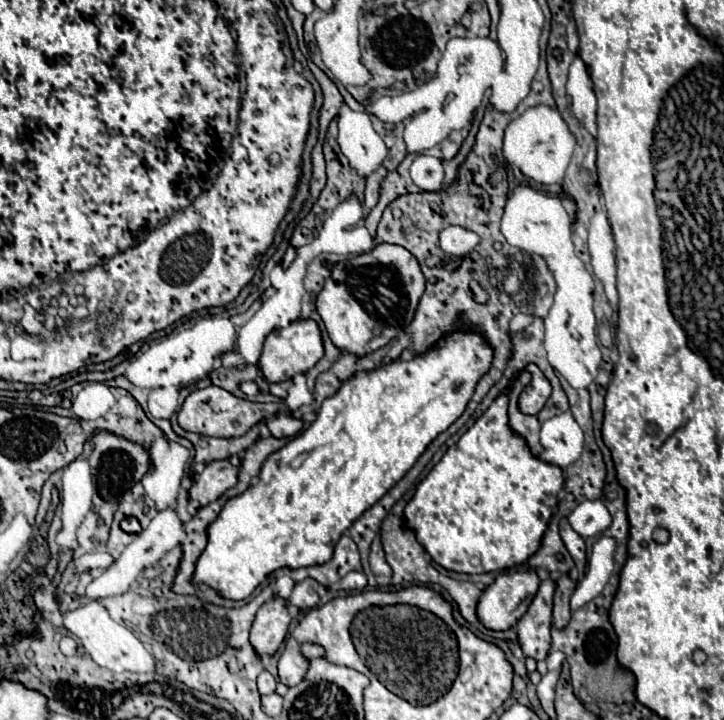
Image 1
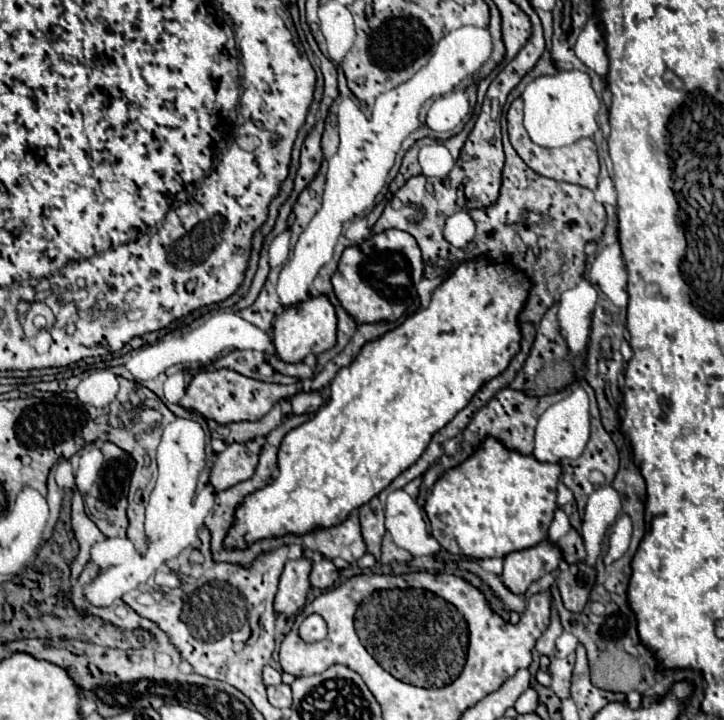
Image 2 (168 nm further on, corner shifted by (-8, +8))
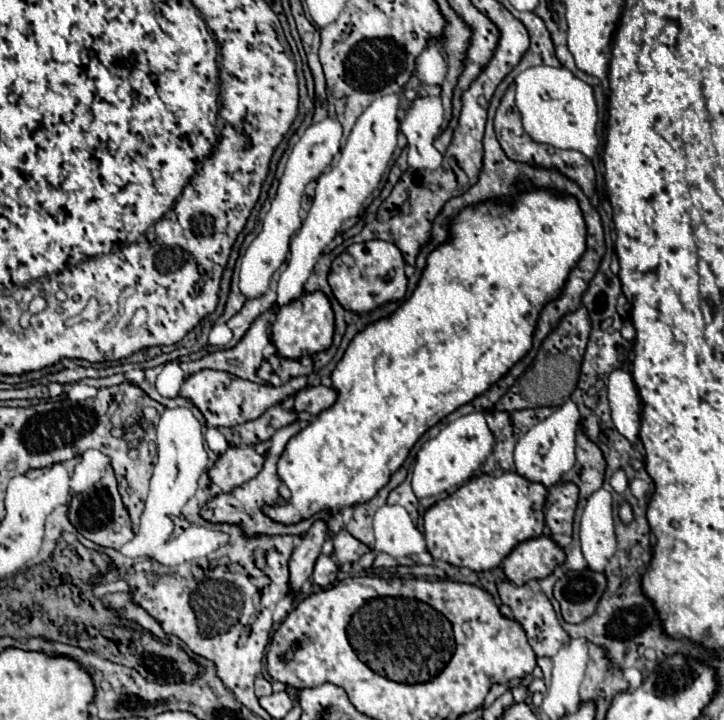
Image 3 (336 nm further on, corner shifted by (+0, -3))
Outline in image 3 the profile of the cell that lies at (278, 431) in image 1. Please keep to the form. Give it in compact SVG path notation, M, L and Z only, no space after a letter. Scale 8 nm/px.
M310 386L300 390L294 396L294 410L296 412L304 412L308 410L310 414L320 414L322 410L330 408L336 402L336 392L332 388L326 386Z

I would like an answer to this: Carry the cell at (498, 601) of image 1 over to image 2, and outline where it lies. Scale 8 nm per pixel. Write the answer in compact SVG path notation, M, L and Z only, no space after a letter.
M548 539L540 541L540 545L508 553L504 557L504 573L502 581L512 593L524 595L528 585L546 573L552 573L562 559L560 547L550 543Z

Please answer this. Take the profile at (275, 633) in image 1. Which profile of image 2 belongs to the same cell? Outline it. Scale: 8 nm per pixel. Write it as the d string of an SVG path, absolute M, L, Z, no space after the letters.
M300 557L300 559L290 559L286 561L284 573L280 577L280 589L276 595L276 613L284 615L294 615L298 609L304 607L308 589L310 589L310 569L312 569L312 559L310 557Z

